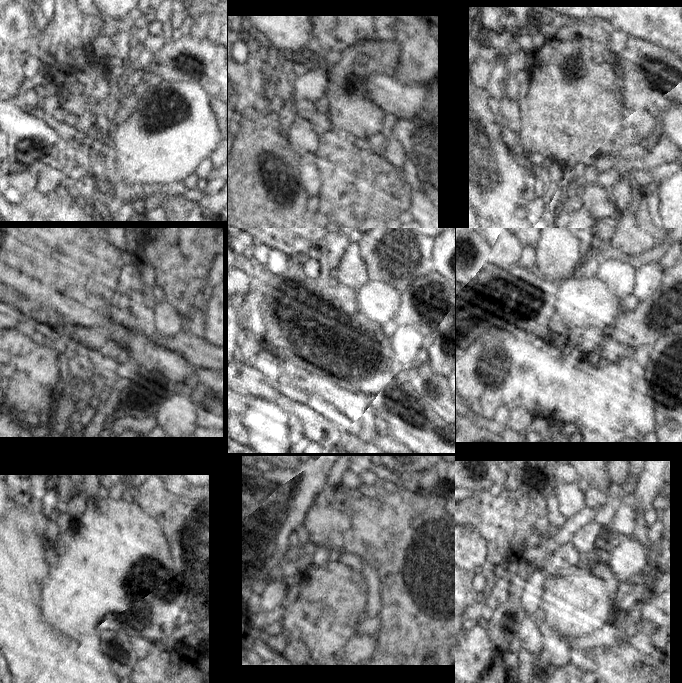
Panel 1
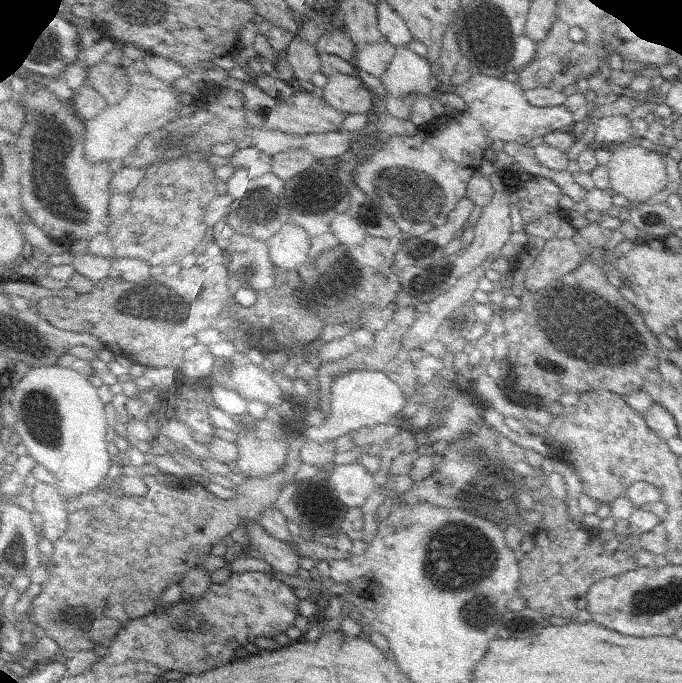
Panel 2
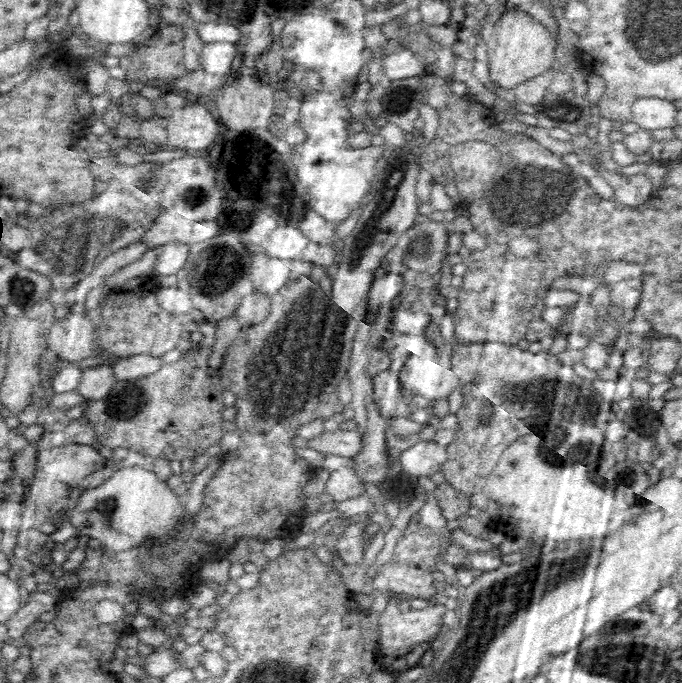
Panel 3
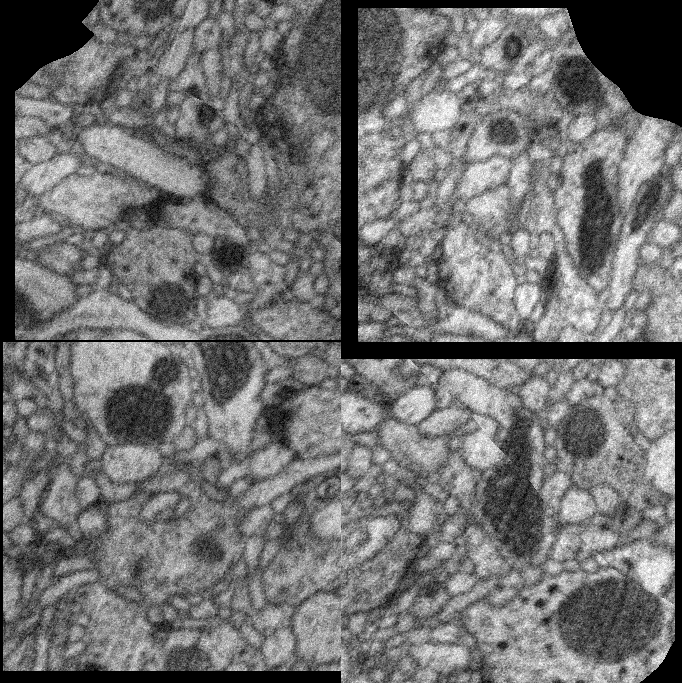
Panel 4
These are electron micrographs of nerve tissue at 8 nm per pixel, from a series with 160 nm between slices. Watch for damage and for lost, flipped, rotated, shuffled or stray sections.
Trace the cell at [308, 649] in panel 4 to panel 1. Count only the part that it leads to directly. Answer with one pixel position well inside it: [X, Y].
[576, 606]

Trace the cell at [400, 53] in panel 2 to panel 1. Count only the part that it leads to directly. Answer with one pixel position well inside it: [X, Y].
[583, 302]

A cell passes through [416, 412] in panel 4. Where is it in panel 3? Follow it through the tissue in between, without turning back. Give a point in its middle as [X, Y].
[286, 243]

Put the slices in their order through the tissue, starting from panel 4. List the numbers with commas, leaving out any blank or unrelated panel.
4, 3, 1, 2

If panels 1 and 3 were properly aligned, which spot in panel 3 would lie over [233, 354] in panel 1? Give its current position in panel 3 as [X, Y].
[344, 430]

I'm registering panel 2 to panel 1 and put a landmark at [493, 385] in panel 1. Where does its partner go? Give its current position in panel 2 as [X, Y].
[433, 199]

